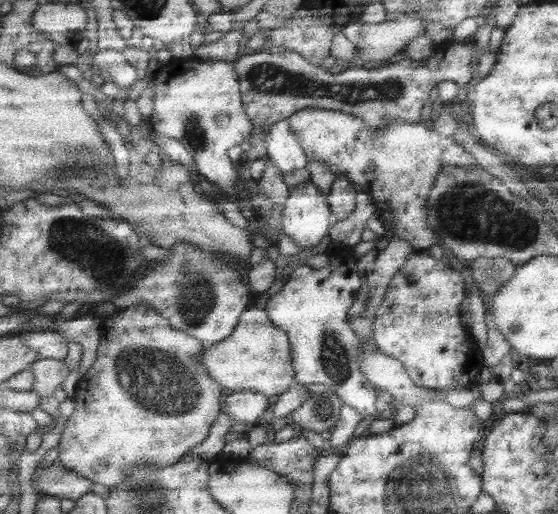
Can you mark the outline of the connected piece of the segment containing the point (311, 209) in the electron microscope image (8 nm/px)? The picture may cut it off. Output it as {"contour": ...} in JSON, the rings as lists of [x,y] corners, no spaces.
{"contour":[[[309,181],[292,188],[283,204],[282,233],[303,249],[313,247],[328,235],[334,222],[327,196]]]}

